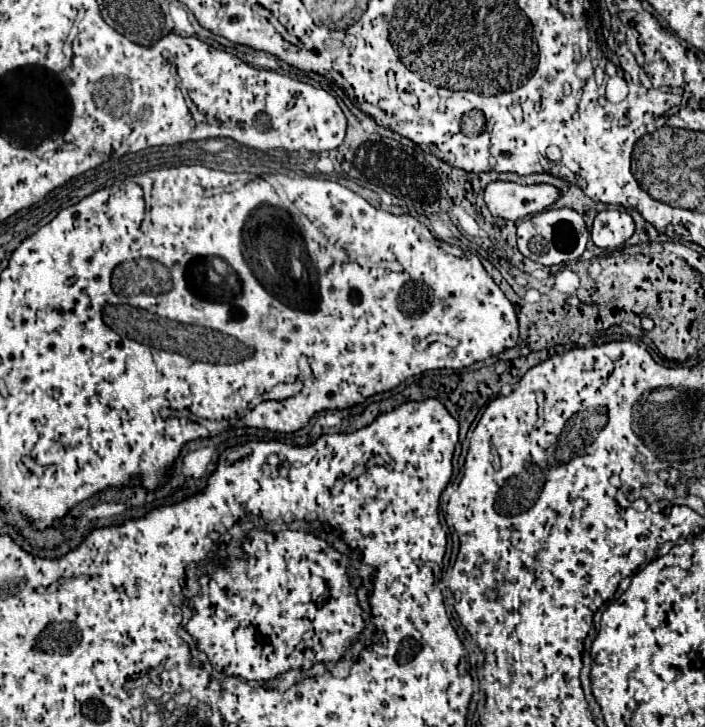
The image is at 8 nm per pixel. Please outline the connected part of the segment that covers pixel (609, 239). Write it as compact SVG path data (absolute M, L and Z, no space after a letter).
M603 210L595 216L591 238L603 250L615 250L635 232L635 222L625 210Z

